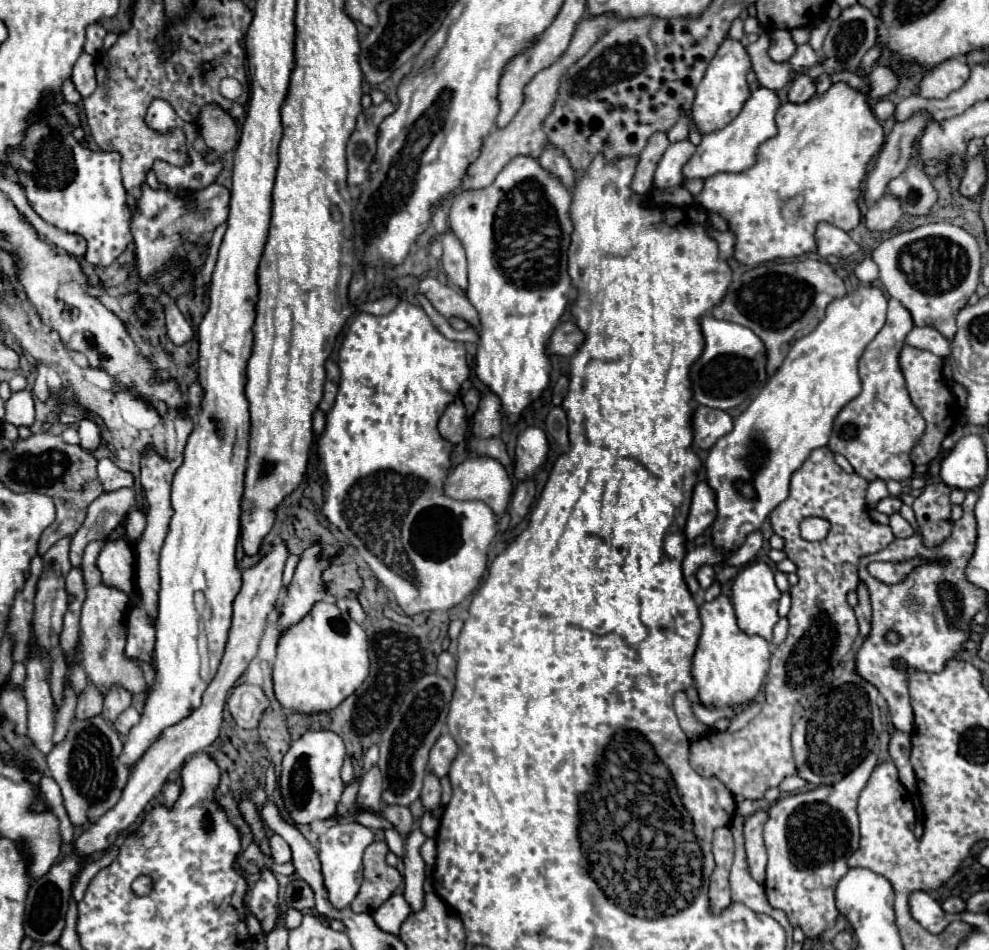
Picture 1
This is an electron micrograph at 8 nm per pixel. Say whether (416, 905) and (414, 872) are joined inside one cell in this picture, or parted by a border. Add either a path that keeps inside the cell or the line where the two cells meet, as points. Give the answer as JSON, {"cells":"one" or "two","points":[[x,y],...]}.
{"cells":"one","points":[[417,889]]}

